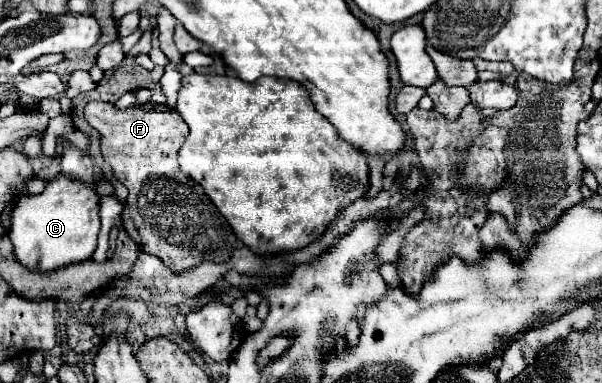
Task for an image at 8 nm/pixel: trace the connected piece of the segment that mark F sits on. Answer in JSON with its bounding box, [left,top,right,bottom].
[85,101,239,273]

